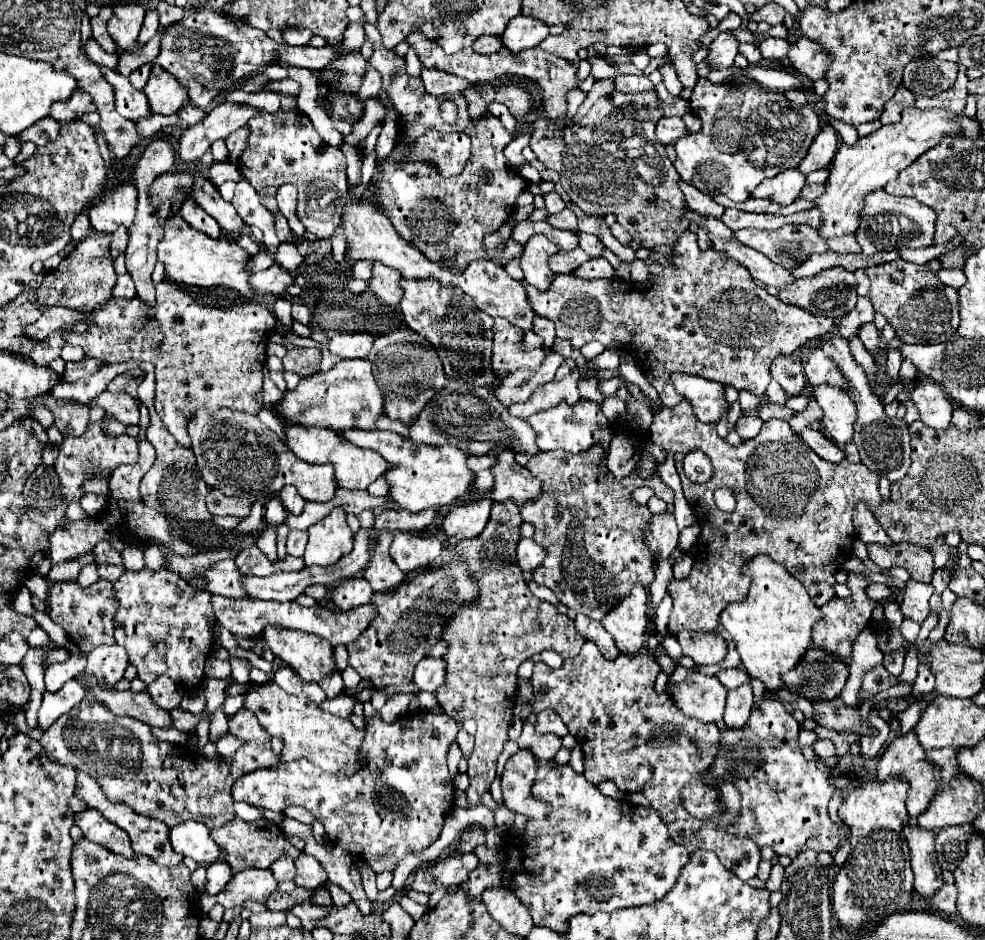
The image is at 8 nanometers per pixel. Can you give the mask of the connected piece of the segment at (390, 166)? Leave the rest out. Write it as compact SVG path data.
M490 115L482 123L470 125L468 137L472 139L472 153L466 169L458 177L438 177L434 169L430 169L430 165L422 165L418 161L410 161L410 165L394 165L394 157L398 157L398 149L394 149L382 163L382 179L378 181L378 203L388 211L388 217L392 225L398 227L398 233L402 233L406 241L422 249L422 253L434 257L434 261L454 265L454 269L464 269L474 259L488 259L486 251L482 249L482 237L496 231L502 223L508 221L508 217L516 209L518 193L526 189L526 181L520 177L520 173L508 169L504 149L512 141L512 135L496 117Z

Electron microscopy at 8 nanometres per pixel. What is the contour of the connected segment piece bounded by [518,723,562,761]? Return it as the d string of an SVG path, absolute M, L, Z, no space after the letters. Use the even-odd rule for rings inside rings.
M524 723L522 735L520 735L520 739L518 739L518 745L520 745L522 749L532 751L536 757L548 761L548 759L552 759L554 753L562 747L562 739L556 737L554 733L538 735L532 723Z

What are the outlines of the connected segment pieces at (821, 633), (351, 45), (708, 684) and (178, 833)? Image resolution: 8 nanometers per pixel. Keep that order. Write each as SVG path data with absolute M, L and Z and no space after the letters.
M850 573L848 575L848 587L852 589L852 603L848 605L848 603L844 603L842 599L834 599L834 601L828 601L826 605L822 605L822 617L816 621L816 625L814 625L814 635L812 635L812 641L814 641L814 645L818 645L818 647L822 647L824 651L828 651L828 653L832 653L832 655L836 655L836 657L840 657L840 659L844 659L844 661L848 661L848 657L850 657L850 647L852 647L852 641L856 639L856 635L864 629L864 627L868 627L868 625L872 625L872 609L874 609L874 601L870 601L868 597L866 597L866 593L864 593L864 587L868 585L870 581L866 579L866 577L862 577L862 575L856 575L856 573Z
M350 23L348 25L348 29L344 31L344 43L342 45L344 45L342 49L346 49L346 53L362 49L362 45L364 45L364 29L362 29L360 23Z
M692 671L686 681L670 685L670 693L676 705L690 717L704 723L718 723L724 717L728 689L718 677L706 677Z
M184 821L170 827L168 831L170 845L176 853L192 857L196 863L210 865L220 859L220 849L210 837L210 829L198 821Z

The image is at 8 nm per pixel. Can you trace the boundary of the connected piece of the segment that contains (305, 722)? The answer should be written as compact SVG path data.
M250 683L248 691L244 693L244 711L250 711L258 717L262 729L270 737L282 739L284 747L280 753L280 763L290 763L300 757L306 757L314 765L324 771L338 771L344 769L352 773L358 767L358 749L362 745L364 731L356 729L350 719L334 717L322 711L314 701L306 695L290 695L274 683Z

